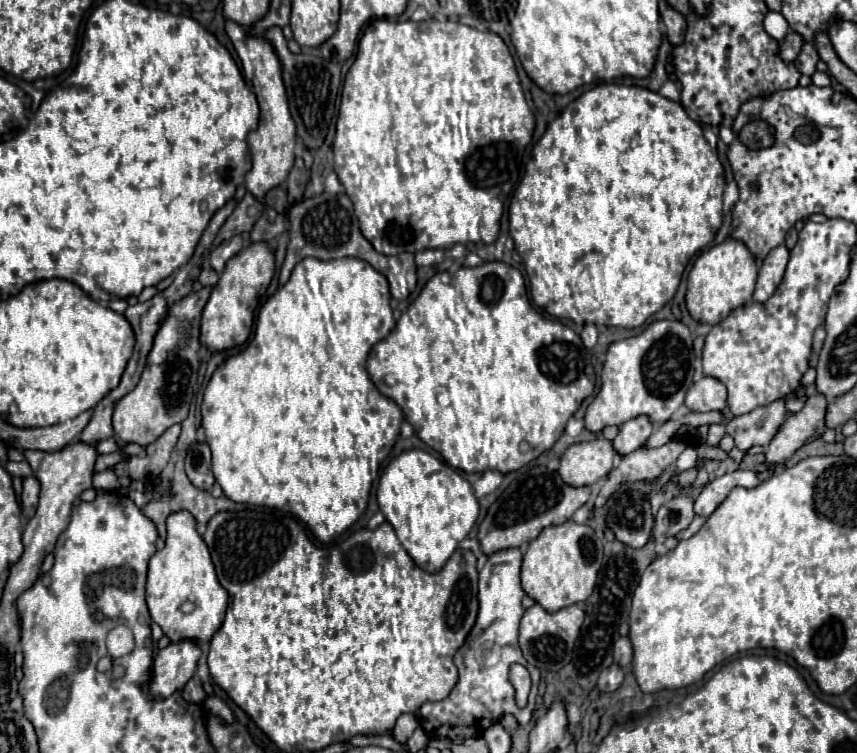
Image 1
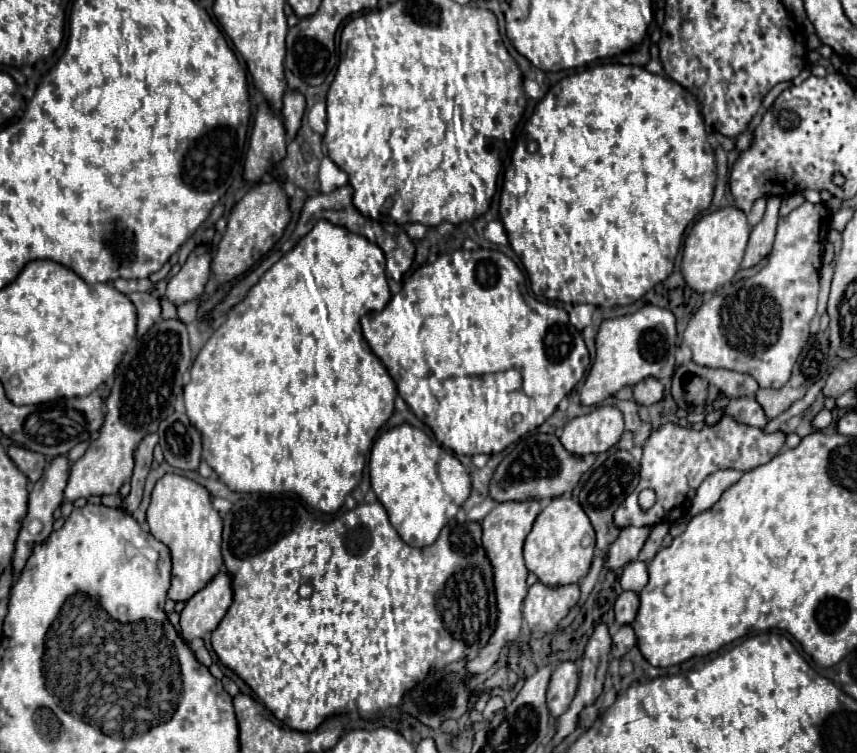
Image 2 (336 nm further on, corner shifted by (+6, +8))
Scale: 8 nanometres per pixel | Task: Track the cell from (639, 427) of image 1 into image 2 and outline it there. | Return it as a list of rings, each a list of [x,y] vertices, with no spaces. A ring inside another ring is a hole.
[[[645,378],[643,382],[639,382],[639,386],[633,388],[633,400],[639,406],[651,406],[659,402],[661,396],[663,396],[663,384],[655,378]]]

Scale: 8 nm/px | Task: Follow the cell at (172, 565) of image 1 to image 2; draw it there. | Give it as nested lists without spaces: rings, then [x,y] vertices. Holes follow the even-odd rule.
[[[165,474],[155,484],[151,506],[147,510],[147,522],[151,534],[169,548],[173,558],[171,588],[167,596],[173,602],[187,602],[193,594],[203,590],[221,572],[223,520],[219,512],[213,510],[209,492],[203,486],[177,474]]]

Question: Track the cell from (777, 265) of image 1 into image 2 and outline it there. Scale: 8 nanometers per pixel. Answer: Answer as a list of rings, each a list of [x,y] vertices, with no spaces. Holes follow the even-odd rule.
[[[779,196],[767,198],[765,216],[751,230],[747,252],[745,252],[745,258],[741,262],[741,268],[753,268],[755,264],[759,264],[771,252],[773,240],[775,240],[775,230],[777,230],[777,220],[779,220],[779,204],[781,204]]]

